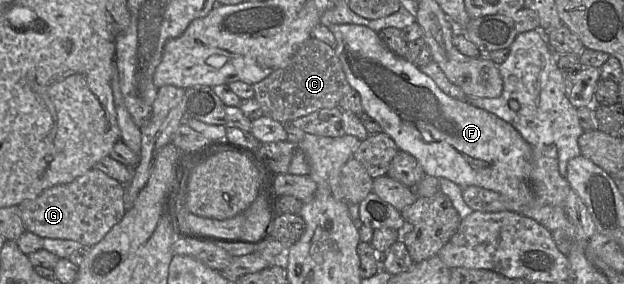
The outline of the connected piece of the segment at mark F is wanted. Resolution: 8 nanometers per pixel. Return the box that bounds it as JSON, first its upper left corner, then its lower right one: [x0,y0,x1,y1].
[328,24,576,256]

